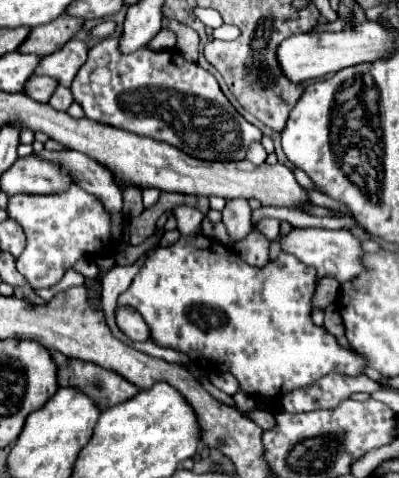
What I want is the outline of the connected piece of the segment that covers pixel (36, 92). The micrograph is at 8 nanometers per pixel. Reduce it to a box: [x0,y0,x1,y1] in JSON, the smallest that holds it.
[24,75,58,103]

